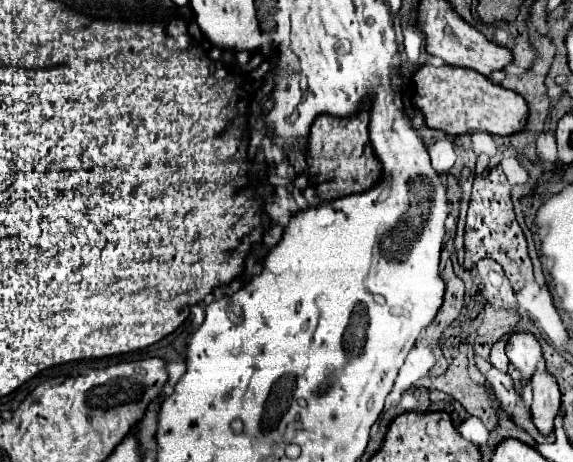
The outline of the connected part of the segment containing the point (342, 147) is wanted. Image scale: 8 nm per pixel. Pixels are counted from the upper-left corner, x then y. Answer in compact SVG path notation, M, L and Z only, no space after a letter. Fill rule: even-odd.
M362 110L352 118L318 116L310 128L306 154L310 166L310 184L314 184L316 180L316 190L322 200L334 200L340 196L368 190L372 182L376 182L380 176L380 166L368 138L368 110Z

